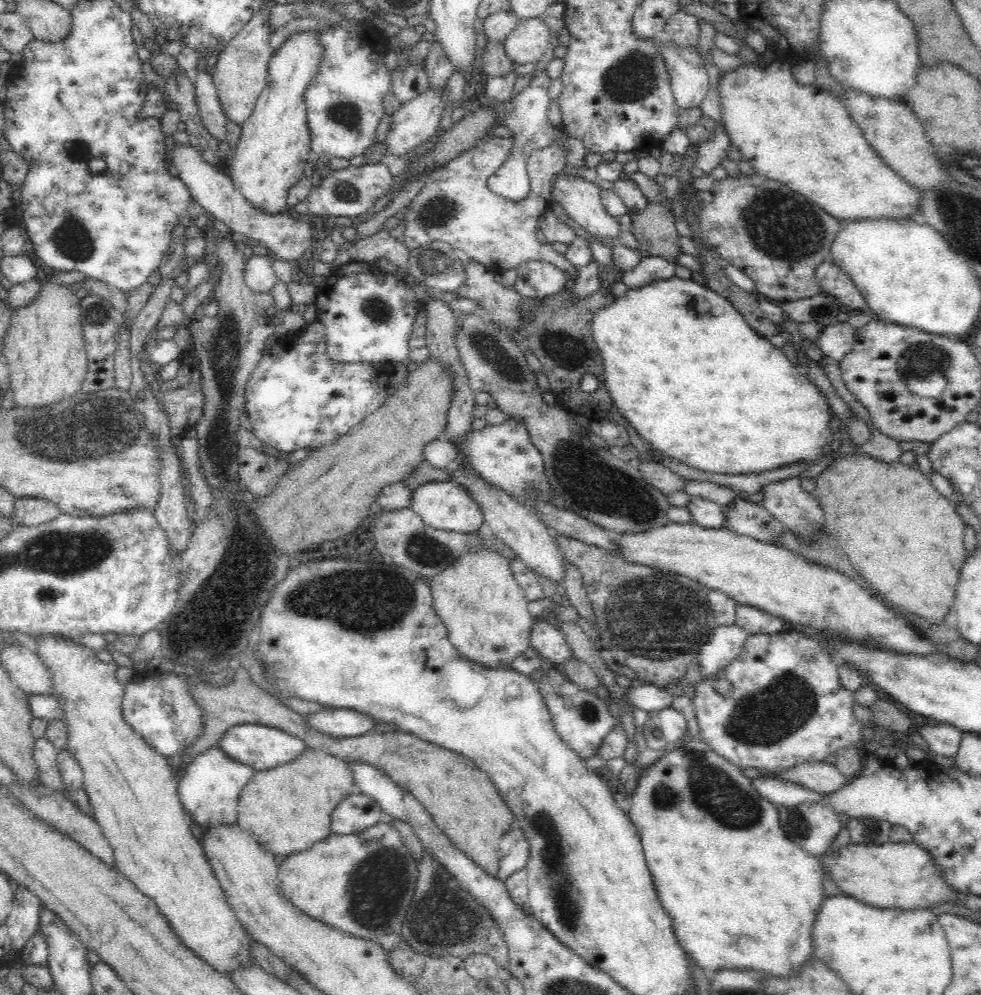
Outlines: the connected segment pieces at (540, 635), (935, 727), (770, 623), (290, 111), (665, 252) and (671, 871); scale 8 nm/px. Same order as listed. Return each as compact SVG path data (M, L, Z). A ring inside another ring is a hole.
M548 622L533 623L531 645L542 656L546 666L551 665L561 670L563 664L572 658L573 652L565 641L563 632Z
M948 723L926 724L918 728L931 752L940 756L955 757L958 752L963 731Z
M737 603L735 613L735 623L750 635L776 634L784 630L783 618L772 616L755 606Z
M316 30L296 32L273 52L266 68L266 86L254 111L241 126L233 157L227 160L230 178L242 196L268 214L288 209L288 190L303 178L306 160L312 154L311 132L307 123L305 92L318 74L323 46Z
M649 202L642 212L631 215L631 220L631 232L638 240L642 257L661 256L671 262L679 254L674 215L664 204Z
M687 737L682 742L683 745L679 748L668 747L668 750L641 774L640 779L636 782L636 789L630 796L632 808L630 808L629 814L632 823L639 829L645 860L652 875L658 898L674 922L674 934L678 936L677 939L682 944L682 948L690 954L690 958L700 968L708 968L708 970L716 972L722 972L720 968L754 968L754 970L766 972L770 976L791 977L797 975L813 956L811 936L814 922L816 922L822 901L827 897L823 887L823 878L826 872L822 862L820 862L820 858L810 856L802 848L787 840L786 833L780 825L778 810L776 810L775 805L759 797L752 782L740 772L740 768L736 768L734 764L730 764L730 761L724 760L722 756L714 753L704 739L691 740ZM686 802L692 802L696 806L698 804L704 806L704 810L708 810L708 814L712 814L712 816L680 816L680 814L672 816L670 814L670 810L672 812L684 812Z

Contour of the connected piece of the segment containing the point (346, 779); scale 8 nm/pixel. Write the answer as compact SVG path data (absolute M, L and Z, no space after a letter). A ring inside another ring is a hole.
M307 747L298 759L278 768L254 772L251 778L252 780L246 784L238 798L236 824L242 830L249 832L263 850L280 857L306 852L314 844L326 840L333 833L332 815L334 810L354 790L352 773L350 773L350 767L345 760L310 747Z

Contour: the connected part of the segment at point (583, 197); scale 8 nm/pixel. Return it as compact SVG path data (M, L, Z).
M562 172L553 184L553 200L564 208L578 228L599 240L614 239L617 243L622 232L620 223L602 204L600 189L582 176L572 178Z

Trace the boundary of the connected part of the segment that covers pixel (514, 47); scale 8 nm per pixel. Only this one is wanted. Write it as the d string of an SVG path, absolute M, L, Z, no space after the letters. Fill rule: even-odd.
M541 17L520 19L503 42L515 64L536 63L546 54L551 33Z

